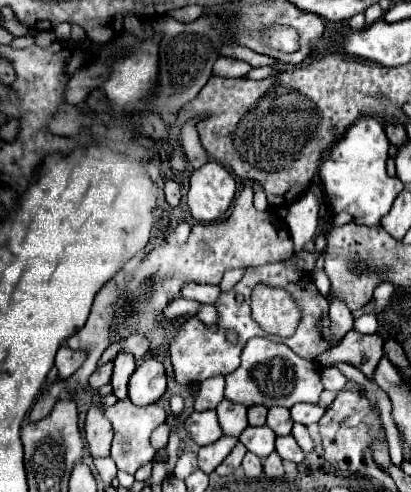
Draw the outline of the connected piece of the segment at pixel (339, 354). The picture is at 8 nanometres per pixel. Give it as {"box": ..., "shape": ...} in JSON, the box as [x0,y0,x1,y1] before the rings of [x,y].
{"box":[317,330,383,378],"shape":[[[351,330],[345,334],[345,338],[339,344],[319,354],[317,362],[321,366],[333,366],[335,362],[347,362],[359,368],[367,378],[371,378],[381,356],[383,356],[383,338],[379,334],[363,336]]]}

